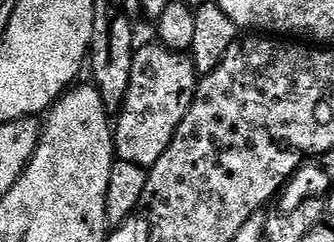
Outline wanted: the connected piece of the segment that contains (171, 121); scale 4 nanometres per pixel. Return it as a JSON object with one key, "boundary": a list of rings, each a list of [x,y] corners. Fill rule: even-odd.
{"boundary":[[[156,41],[151,42],[145,47],[135,48],[130,83],[124,103],[118,108],[120,116],[114,119],[115,158],[145,169],[151,169],[172,144],[178,125],[192,106],[198,82],[196,70],[187,54],[171,51]]]}

